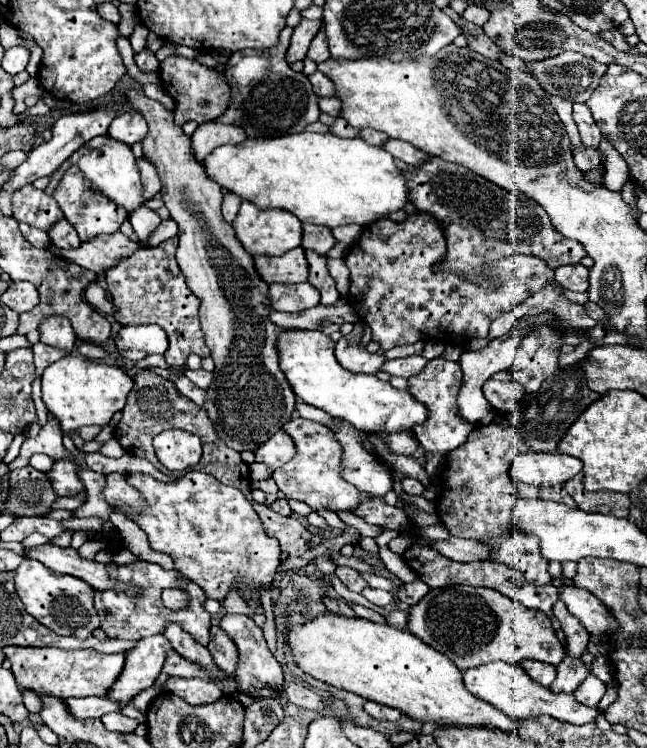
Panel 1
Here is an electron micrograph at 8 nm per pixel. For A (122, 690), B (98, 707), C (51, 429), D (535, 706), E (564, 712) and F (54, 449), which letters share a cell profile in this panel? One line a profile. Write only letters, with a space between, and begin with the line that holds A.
A
B
C F
D E

